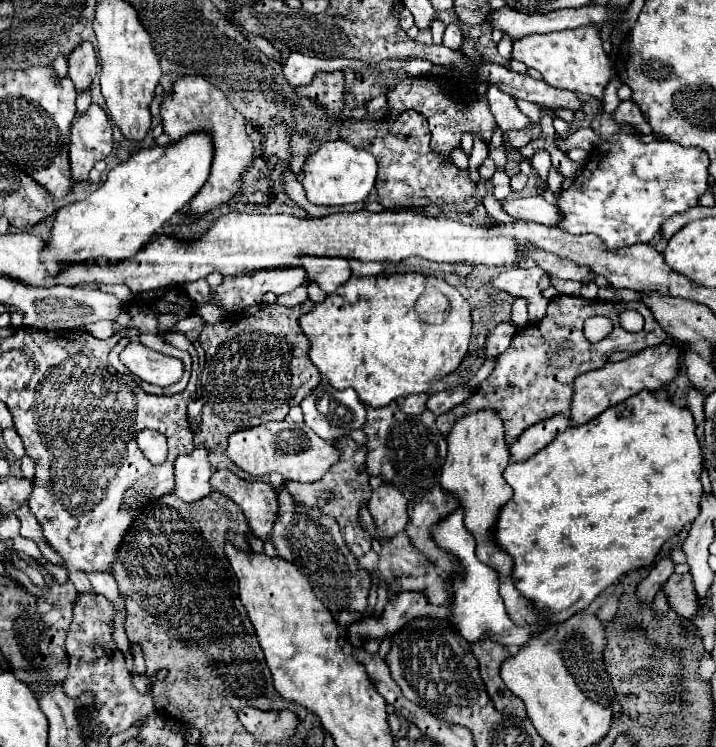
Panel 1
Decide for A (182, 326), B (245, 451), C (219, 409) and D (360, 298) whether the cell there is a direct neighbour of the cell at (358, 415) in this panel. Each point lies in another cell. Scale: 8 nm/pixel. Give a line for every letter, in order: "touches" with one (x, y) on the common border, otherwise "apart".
A: apart
B: touches (316, 434)
C: touches (305, 397)
D: touches (356, 394)

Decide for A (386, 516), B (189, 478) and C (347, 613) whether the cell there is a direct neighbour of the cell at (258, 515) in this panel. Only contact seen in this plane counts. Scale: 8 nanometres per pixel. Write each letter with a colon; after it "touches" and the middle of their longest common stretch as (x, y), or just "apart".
A: apart
B: touches (209, 480)
C: touches (276, 512)

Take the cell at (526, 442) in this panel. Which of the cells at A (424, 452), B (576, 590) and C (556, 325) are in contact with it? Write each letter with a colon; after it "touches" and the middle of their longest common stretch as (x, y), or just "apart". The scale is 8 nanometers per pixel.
A: apart
B: touches (543, 447)
C: touches (540, 421)

